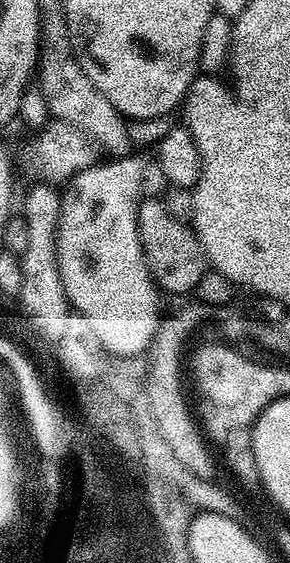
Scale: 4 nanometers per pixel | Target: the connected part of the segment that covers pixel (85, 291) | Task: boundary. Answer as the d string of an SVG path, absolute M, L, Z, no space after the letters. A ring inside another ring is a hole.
M141 153L113 157L105 161L109 163L94 162L92 167L75 173L61 191L61 220L57 226L59 277L70 308L76 314L87 317L95 337L99 337L101 346L113 357L144 356L163 318L162 296L149 272L137 228L137 211L143 198L141 190L145 187L145 170L149 167L148 161L137 154Z

